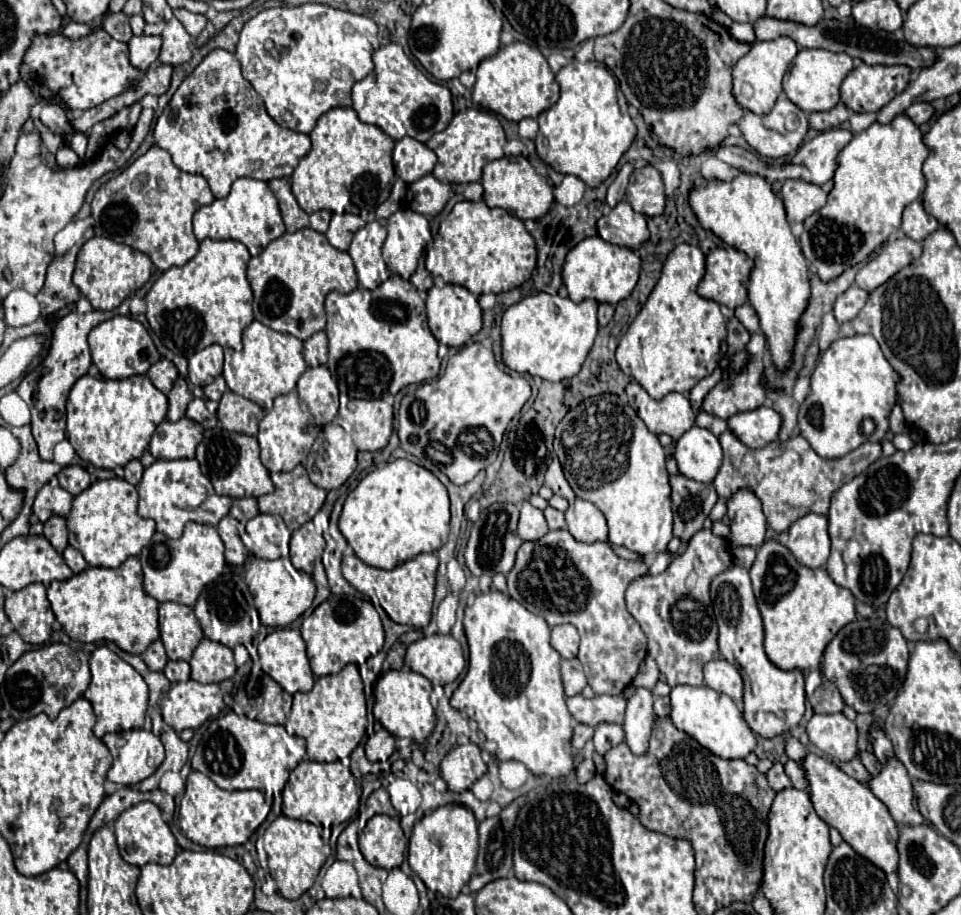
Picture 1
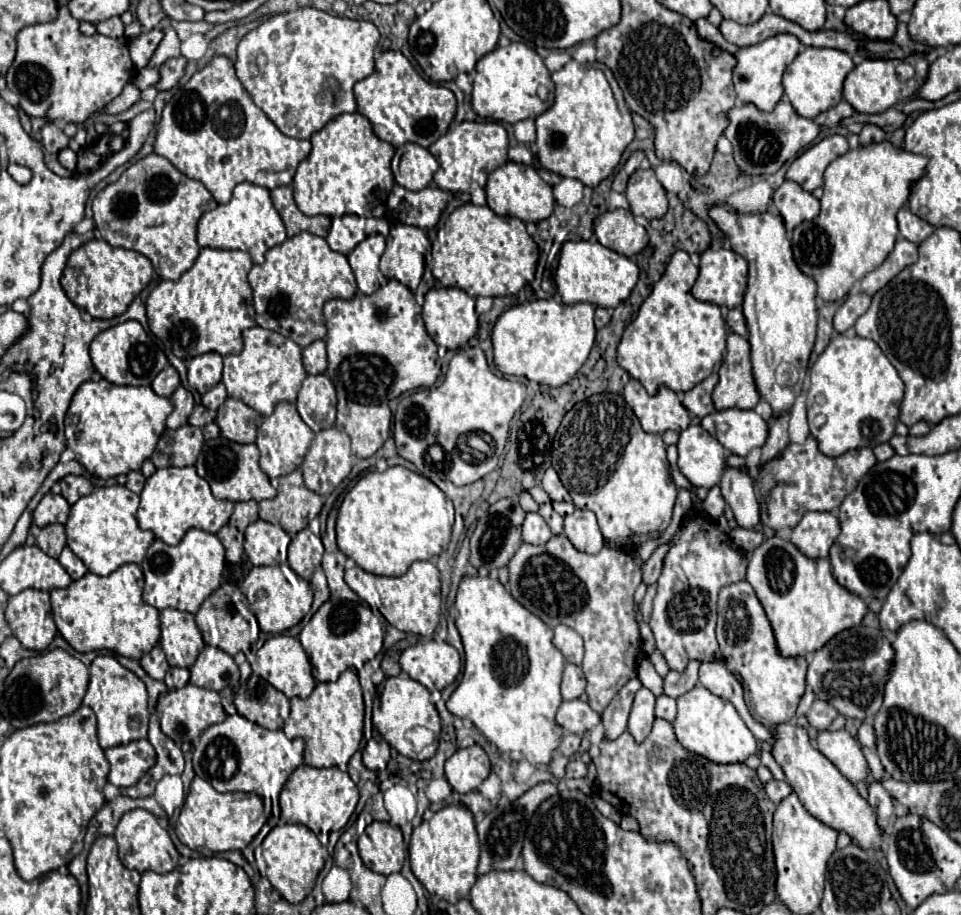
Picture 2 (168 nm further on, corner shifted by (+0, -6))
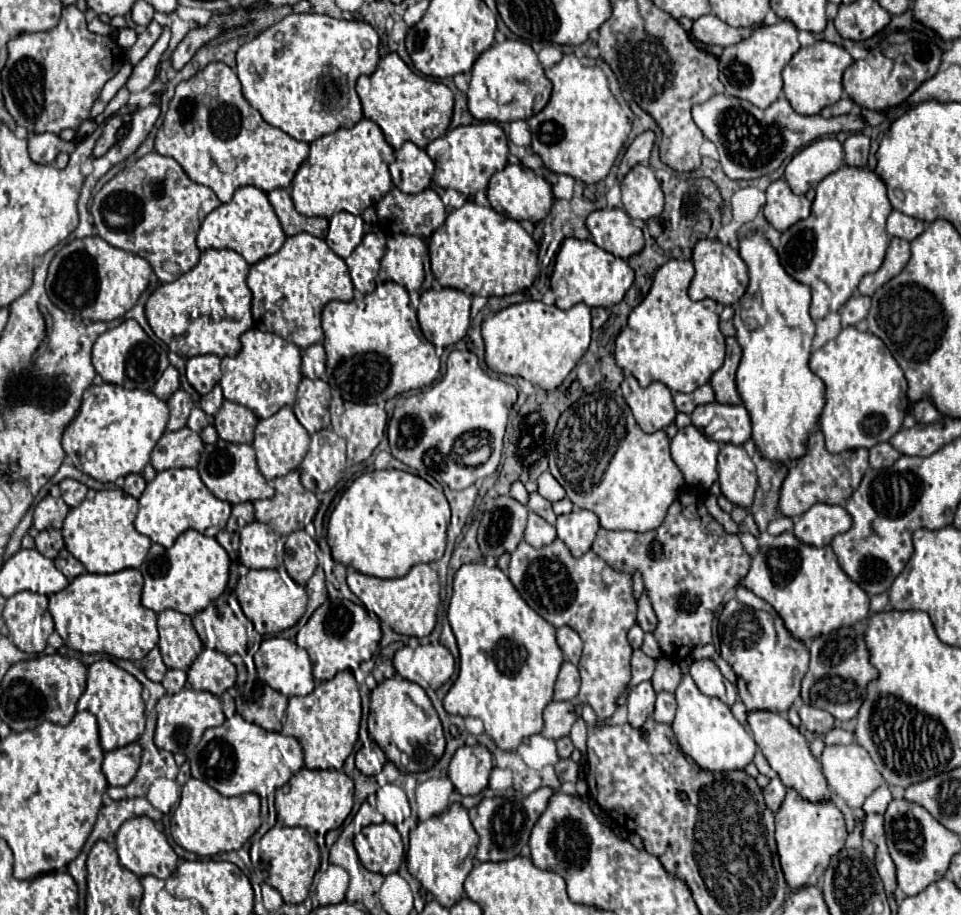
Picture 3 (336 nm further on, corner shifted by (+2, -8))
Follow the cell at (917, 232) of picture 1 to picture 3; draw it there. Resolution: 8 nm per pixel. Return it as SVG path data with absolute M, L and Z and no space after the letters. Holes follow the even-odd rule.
M892 211L888 221L886 221L886 231L892 237L900 237L900 239L912 241L924 231L924 221L920 221L916 217L908 217L908 215L900 213L900 211Z

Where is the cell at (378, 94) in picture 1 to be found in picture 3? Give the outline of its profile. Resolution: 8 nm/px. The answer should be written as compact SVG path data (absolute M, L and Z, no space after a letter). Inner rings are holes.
M388 53L384 59L380 59L372 75L362 75L356 83L356 91L364 107L364 117L380 125L386 141L394 147L394 151L398 151L404 141L412 141L424 149L430 141L442 137L452 121L452 91L440 81L416 75L398 57L398 53Z

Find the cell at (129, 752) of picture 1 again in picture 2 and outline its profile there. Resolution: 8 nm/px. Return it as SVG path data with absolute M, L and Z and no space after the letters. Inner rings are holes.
M138 739L126 745L106 749L110 761L108 781L116 787L132 787L136 781L156 765L156 751L148 745L148 739Z

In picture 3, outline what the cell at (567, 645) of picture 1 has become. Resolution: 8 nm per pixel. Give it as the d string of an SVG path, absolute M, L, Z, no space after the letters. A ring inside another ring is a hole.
M560 627L556 637L558 637L558 645L564 653L564 659L578 665L578 661L582 657L582 639L580 639L580 635L572 627Z

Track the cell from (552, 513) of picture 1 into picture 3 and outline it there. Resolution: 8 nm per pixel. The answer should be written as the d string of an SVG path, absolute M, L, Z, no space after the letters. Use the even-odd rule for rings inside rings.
M530 493L528 509L534 511L536 515L540 515L542 519L546 519L546 521L552 523L552 525L556 523L556 515L554 515L554 511L552 511L552 505L550 505L550 501L546 501L542 495L538 495L538 493Z

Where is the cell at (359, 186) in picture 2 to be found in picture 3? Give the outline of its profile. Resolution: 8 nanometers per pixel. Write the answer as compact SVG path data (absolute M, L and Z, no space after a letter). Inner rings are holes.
M362 119L352 129L338 129L322 135L310 143L310 155L300 165L292 181L292 201L298 213L306 217L326 217L340 211L360 215L366 207L376 205L386 191L392 189L390 163L394 161L394 149L386 143L382 129Z

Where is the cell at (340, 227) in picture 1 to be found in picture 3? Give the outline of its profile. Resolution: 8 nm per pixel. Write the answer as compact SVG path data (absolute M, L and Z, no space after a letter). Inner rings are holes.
M340 211L330 219L330 229L326 235L326 243L330 249L346 259L364 237L364 221L358 215L350 215L348 211Z

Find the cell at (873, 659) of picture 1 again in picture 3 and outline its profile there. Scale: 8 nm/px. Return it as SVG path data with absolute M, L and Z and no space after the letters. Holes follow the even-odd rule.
M862 625L840 627L828 635L812 639L810 669L802 679L802 699L806 705L824 709L840 721L848 721L858 715L858 709L866 697L866 685L876 677L878 673L868 661Z

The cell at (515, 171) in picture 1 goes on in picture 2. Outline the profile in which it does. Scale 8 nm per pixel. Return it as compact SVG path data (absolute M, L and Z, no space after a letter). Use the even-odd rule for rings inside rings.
M504 163L502 167L496 167L488 175L486 183L486 197L488 197L488 207L496 215L508 215L508 217L518 217L520 221L528 223L538 223L542 219L548 219L554 211L554 197L552 197L552 187L540 179L540 175L522 163Z

